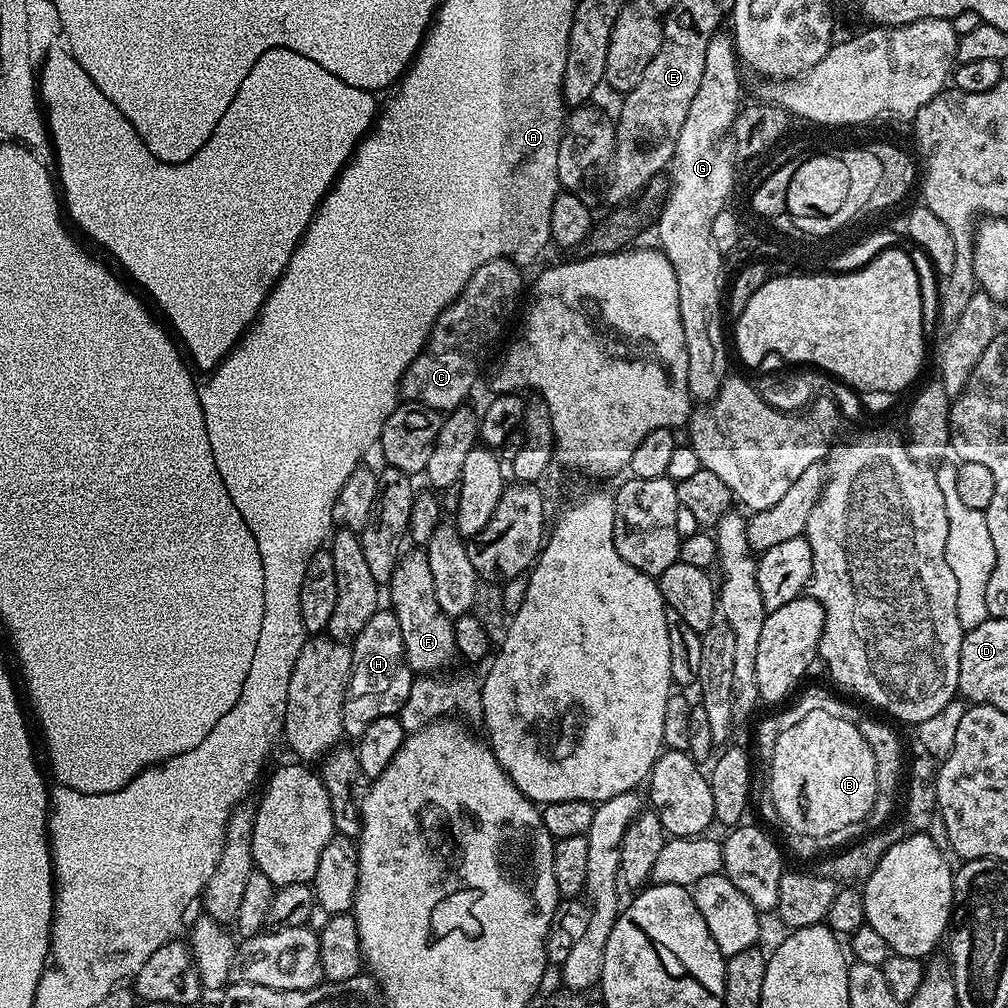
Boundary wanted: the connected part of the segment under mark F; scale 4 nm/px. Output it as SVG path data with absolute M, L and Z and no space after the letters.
M420 546L413 547L411 550L413 552L405 551L399 557L393 570L390 583L392 590L390 608L398 618L404 643L405 662L413 673L440 674L445 671L443 668L458 656L454 620L453 617L445 614L442 606L438 606L438 598L434 598L434 578L430 574L427 551Z

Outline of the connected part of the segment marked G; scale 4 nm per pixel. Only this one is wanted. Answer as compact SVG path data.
M719 30L714 33L708 44L708 50L706 50L706 64L704 66L704 74L700 82L700 88L696 91L694 98L692 99L692 104L688 109L688 116L686 116L686 121L682 125L682 130L680 130L680 136L675 146L675 152L673 152L672 161L668 170L670 177L669 192L666 199L664 200L661 208L658 212L658 240L660 242L659 247L664 256L670 261L671 265L674 266L674 274L678 278L678 306L680 307L680 317L682 318L682 331L686 334L686 358L688 359L688 386L687 392L692 395L693 401L696 402L710 402L718 394L718 390L724 384L724 381L728 379L730 375L730 369L728 369L728 352L730 356L730 348L724 345L724 320L726 321L726 280L724 284L724 264L726 264L724 259L724 254L720 252L714 244L713 238L713 226L714 220L722 211L727 209L729 205L730 196L733 197L735 180L738 177L738 171L736 171L735 157L733 155L728 156L727 152L722 150L722 142L724 138L731 133L732 126L735 122L735 118L742 108L742 101L740 102L740 74L738 72L738 66L740 67L739 53L736 50L735 39L731 33L724 30Z

